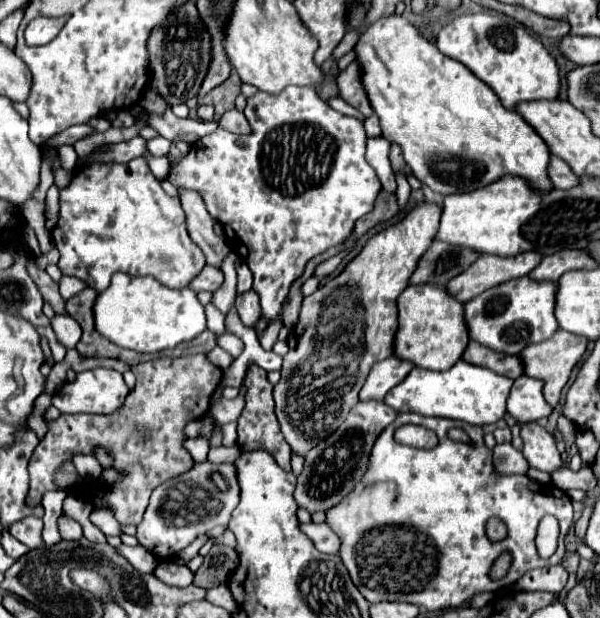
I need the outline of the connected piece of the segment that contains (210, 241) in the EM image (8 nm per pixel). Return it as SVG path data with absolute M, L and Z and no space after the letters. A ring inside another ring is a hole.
M180 191L180 201L186 213L188 233L206 255L206 263L212 267L222 267L222 261L230 253L230 247L224 237L214 233L214 219L208 215L204 201L196 191Z

